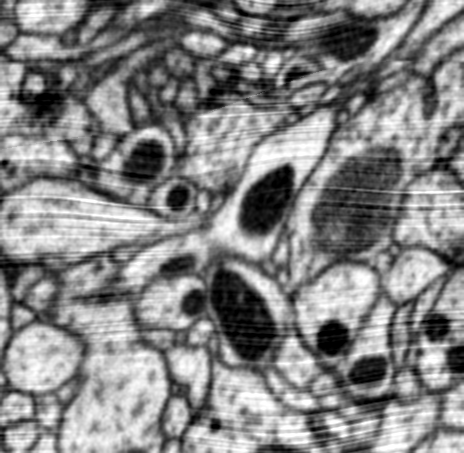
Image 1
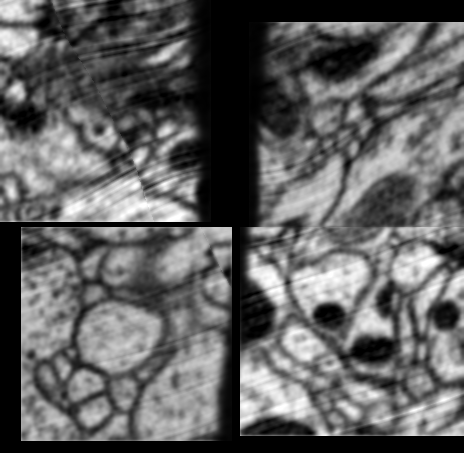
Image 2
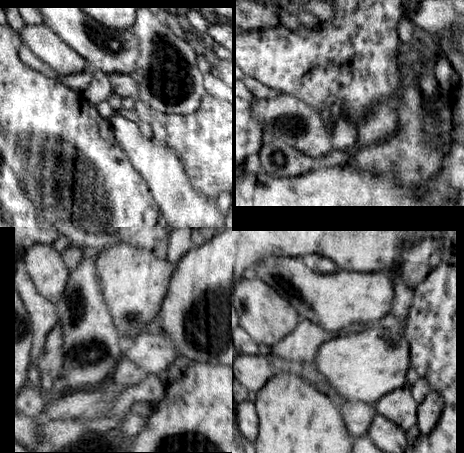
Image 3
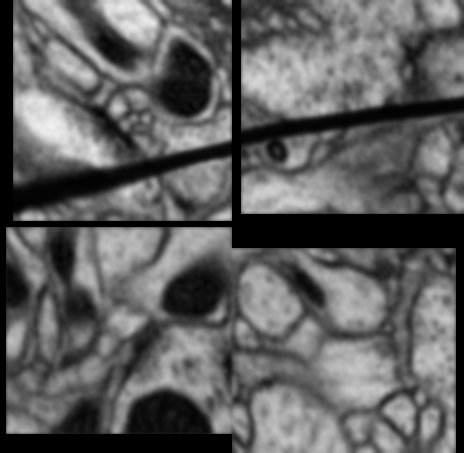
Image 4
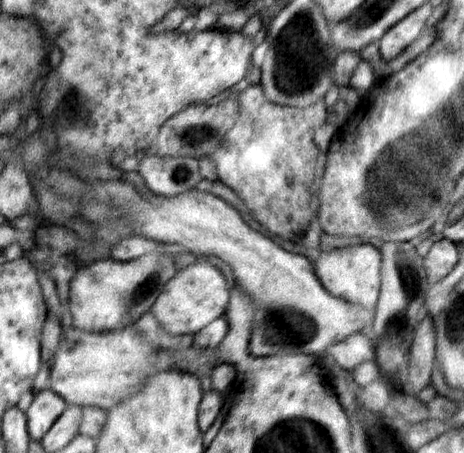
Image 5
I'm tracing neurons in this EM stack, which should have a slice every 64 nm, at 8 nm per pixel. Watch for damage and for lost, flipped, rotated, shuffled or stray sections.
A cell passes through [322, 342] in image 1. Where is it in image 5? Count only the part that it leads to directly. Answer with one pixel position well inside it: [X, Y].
[350, 272]

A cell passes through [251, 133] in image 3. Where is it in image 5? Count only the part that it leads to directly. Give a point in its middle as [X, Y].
[266, 163]

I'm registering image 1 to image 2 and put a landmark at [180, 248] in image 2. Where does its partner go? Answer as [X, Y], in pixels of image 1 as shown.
[117, 274]

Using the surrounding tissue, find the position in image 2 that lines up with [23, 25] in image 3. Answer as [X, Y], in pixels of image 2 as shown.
[460, 42]

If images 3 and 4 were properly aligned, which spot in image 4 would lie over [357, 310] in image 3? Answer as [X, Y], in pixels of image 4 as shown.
[361, 310]

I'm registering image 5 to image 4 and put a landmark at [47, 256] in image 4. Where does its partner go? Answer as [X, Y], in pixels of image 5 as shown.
[426, 286]

